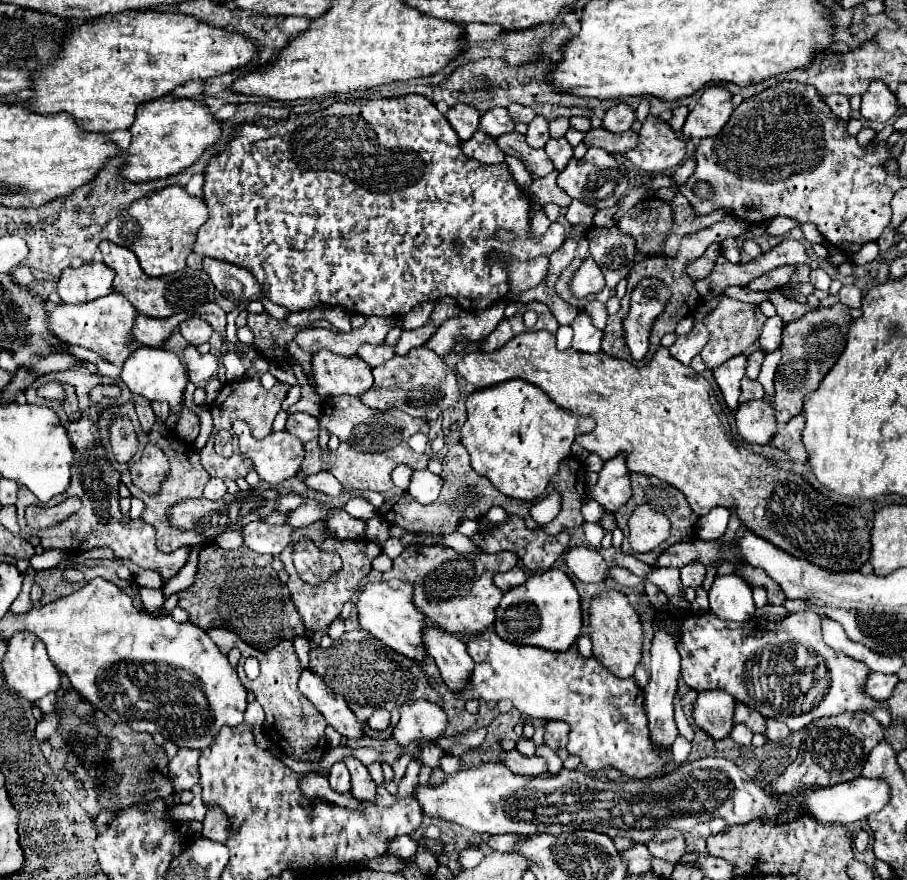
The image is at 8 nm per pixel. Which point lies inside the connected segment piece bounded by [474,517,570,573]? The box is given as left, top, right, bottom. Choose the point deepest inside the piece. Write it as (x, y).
(537, 550)

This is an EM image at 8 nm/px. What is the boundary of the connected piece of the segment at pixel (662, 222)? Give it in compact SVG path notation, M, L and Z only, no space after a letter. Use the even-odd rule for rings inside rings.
M652 197L628 209L618 221L618 231L620 235L630 235L642 255L656 256L664 249L666 237L672 229L672 221L672 207ZM642 235L648 235L650 239L644 239Z

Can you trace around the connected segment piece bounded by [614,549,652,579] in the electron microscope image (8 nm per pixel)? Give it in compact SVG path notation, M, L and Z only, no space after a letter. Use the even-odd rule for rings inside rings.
M616 551L614 553L614 563L616 563L616 567L622 567L622 569L628 569L630 573L634 573L634 575L638 575L638 577L642 577L642 579L646 579L650 573L652 573L652 567L646 567L642 561L638 561L634 555L630 555L630 553L624 553L624 551Z

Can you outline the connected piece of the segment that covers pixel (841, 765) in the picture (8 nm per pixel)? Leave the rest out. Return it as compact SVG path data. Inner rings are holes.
M856 713L856 715L834 715L834 717L822 717L812 721L812 725L806 727L806 733L800 743L800 751L796 761L780 775L776 777L768 791L784 793L794 791L802 785L836 785L844 781L852 781L860 777L860 771L870 755L870 751L884 739L882 725L870 715L870 713Z

